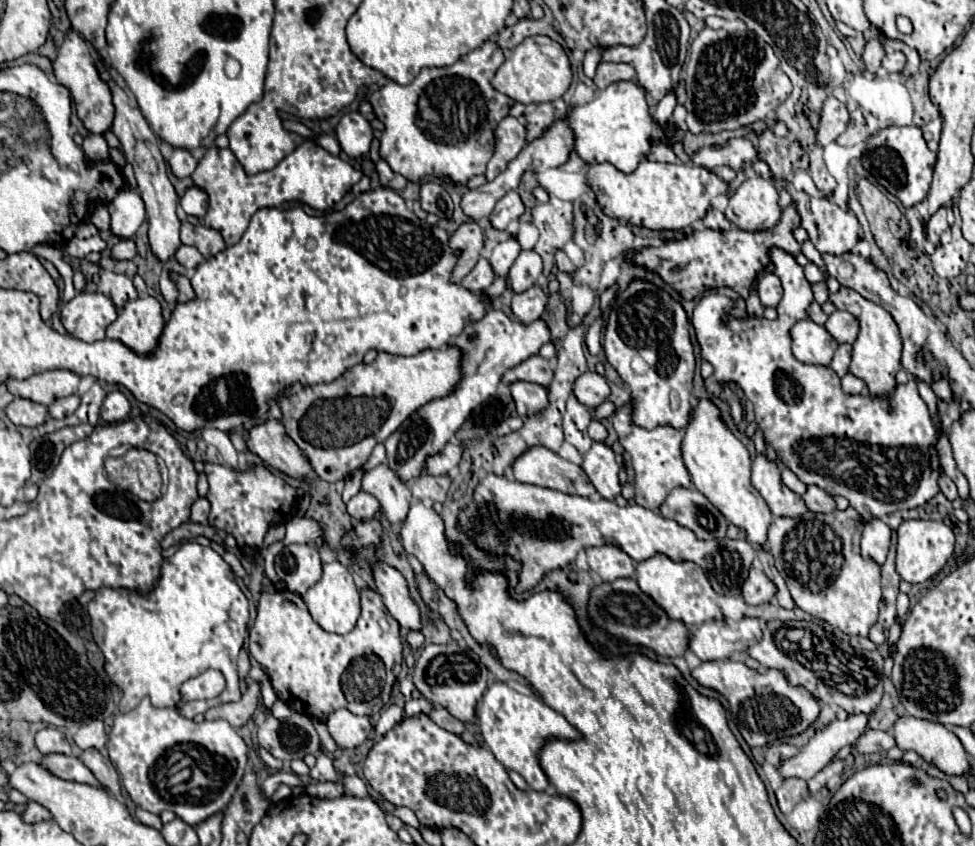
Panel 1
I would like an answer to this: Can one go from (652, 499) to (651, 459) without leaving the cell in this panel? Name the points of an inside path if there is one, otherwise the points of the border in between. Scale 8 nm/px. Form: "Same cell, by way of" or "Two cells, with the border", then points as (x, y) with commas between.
Same cell, by way of (654, 479)

